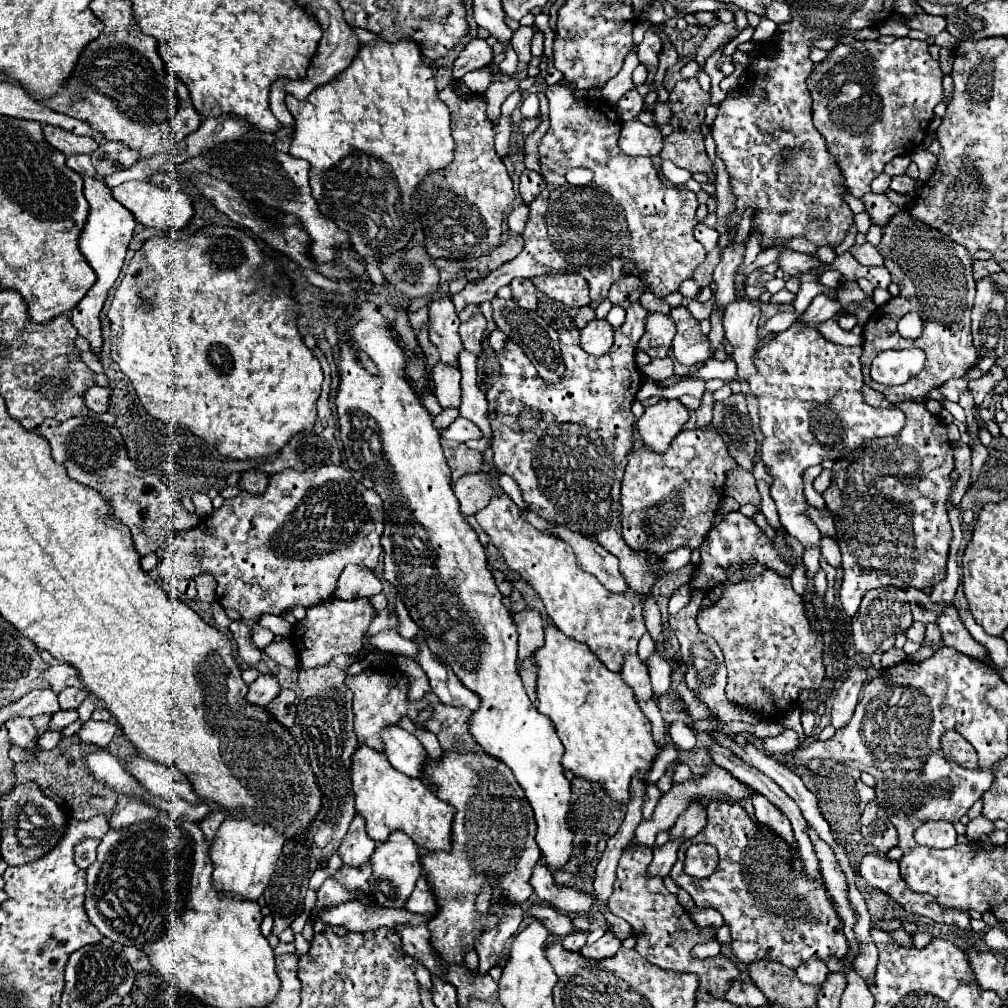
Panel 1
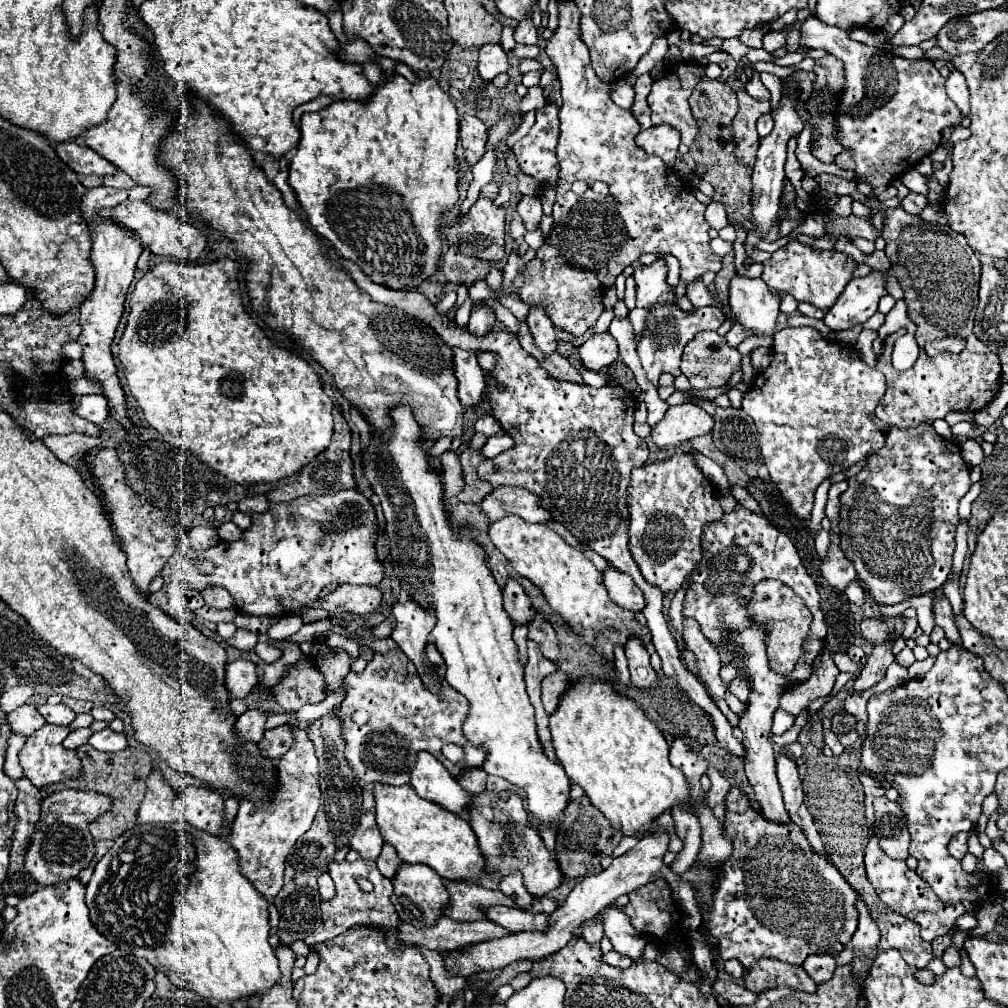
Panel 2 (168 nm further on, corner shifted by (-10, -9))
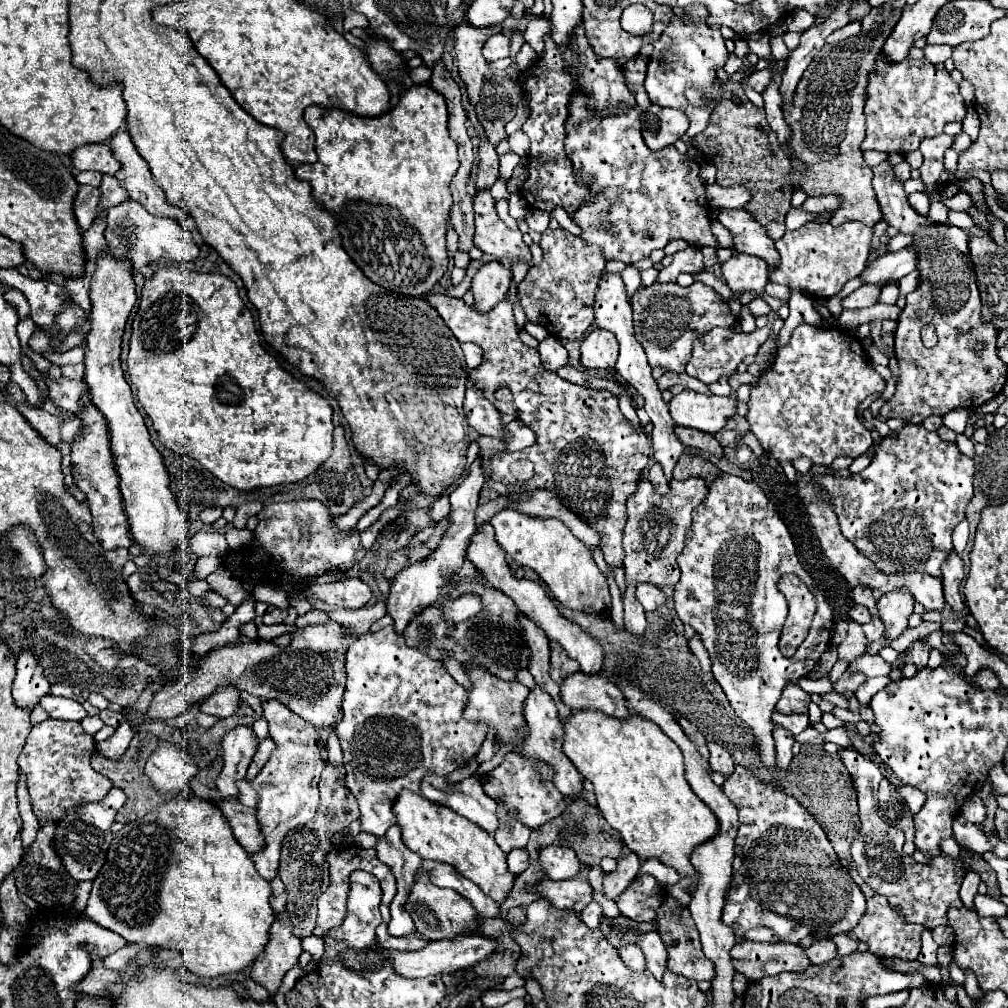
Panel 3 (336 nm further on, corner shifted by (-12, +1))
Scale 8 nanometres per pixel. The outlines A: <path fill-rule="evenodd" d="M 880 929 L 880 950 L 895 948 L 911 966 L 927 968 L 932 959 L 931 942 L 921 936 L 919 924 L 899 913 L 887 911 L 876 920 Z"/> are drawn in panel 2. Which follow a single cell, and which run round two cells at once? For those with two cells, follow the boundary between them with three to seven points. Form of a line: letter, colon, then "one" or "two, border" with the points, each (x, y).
A: one

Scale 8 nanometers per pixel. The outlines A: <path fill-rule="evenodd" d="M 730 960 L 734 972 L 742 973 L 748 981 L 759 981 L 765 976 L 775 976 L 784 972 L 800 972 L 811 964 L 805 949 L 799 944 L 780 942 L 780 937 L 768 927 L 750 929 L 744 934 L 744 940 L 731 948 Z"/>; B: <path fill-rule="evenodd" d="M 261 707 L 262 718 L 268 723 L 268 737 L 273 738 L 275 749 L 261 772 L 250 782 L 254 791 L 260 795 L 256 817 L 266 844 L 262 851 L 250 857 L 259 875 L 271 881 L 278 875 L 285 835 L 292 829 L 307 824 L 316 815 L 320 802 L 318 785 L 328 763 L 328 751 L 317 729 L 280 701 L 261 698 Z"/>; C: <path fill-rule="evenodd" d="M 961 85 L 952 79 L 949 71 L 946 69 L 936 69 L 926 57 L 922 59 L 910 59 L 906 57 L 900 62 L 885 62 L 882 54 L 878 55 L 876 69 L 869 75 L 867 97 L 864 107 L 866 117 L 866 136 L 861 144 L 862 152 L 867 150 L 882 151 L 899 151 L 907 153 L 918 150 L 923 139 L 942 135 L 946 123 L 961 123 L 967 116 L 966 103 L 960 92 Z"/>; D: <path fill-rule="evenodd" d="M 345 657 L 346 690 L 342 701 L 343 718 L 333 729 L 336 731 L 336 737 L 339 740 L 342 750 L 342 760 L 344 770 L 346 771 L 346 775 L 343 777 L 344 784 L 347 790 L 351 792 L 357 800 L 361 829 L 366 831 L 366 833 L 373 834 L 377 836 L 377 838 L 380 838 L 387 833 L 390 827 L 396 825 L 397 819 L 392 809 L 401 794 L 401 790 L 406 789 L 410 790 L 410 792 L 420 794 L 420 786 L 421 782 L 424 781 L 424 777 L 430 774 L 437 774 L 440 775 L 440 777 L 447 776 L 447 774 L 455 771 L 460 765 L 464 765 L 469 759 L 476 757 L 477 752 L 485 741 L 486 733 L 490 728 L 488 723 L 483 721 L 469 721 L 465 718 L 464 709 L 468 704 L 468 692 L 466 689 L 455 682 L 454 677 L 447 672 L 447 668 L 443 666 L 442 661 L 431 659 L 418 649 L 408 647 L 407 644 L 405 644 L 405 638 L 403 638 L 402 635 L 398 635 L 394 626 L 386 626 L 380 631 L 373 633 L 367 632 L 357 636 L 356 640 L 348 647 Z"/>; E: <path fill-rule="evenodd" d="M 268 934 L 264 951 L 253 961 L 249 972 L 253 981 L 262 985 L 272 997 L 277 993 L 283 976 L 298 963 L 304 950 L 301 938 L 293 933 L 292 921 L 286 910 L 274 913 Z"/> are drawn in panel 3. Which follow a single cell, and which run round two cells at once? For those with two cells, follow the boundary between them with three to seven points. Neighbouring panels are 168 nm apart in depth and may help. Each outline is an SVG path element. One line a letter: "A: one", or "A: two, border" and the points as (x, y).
A: two, border (744, 940), (762, 941), (779, 942)
B: one
C: one
D: one
E: one

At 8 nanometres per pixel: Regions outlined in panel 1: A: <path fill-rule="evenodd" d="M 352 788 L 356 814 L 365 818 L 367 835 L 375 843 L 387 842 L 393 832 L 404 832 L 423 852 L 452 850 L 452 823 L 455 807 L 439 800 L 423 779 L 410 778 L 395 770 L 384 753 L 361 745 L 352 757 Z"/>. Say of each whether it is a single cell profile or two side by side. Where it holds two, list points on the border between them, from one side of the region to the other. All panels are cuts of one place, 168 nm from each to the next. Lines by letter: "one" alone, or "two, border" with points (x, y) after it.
A: one

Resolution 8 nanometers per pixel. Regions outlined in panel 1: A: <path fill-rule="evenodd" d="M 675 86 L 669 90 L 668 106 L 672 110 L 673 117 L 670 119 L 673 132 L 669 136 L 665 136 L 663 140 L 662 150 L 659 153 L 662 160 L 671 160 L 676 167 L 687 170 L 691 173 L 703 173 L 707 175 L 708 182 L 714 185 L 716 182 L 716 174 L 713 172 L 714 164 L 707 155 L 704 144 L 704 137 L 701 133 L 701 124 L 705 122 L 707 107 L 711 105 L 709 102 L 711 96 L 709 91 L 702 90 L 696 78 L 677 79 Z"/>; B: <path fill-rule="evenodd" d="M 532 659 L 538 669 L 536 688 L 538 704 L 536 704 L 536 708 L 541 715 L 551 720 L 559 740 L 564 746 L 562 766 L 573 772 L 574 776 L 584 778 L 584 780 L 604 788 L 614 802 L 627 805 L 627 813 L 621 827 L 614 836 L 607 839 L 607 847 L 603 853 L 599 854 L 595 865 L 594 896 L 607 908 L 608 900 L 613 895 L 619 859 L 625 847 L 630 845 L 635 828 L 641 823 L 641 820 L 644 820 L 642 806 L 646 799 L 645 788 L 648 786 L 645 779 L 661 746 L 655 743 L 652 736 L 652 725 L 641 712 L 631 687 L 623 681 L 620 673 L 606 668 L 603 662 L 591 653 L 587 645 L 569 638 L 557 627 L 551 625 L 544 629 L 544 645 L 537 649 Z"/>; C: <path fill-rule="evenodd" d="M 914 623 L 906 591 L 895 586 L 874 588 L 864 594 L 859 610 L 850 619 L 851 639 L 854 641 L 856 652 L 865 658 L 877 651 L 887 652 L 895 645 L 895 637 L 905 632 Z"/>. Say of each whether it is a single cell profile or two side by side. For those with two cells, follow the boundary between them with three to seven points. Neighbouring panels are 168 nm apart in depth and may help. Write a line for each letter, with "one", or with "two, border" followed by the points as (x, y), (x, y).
A: one
B: two, border (644, 780), (635, 778), (631, 782), (629, 801), (625, 804)
C: one

